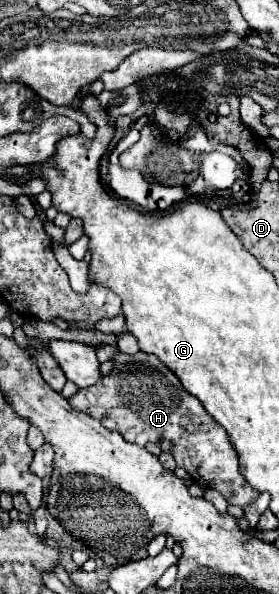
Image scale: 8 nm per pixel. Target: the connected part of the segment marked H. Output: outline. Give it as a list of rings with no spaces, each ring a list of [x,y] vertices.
[[[118,352],[110,360],[114,368],[108,376],[90,388],[78,390],[68,400],[74,410],[96,418],[104,428],[118,432],[130,444],[158,444],[162,452],[174,456],[176,464],[182,466],[198,486],[218,490],[228,504],[244,508],[260,496],[240,474],[236,450],[232,450],[224,428],[220,428],[204,406],[182,388],[170,368],[146,352],[136,352],[132,356]]]

